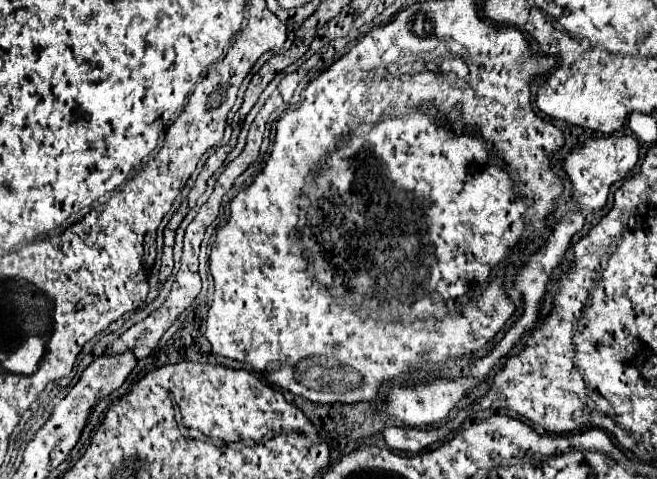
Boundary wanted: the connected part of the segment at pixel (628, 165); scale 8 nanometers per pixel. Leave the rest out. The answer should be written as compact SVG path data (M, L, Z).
M611 135L611 137L593 137L583 141L581 145L577 145L569 155L565 155L563 159L563 171L567 173L569 181L571 181L571 189L573 189L573 201L577 203L577 207L587 207L587 209L603 209L607 203L607 195L609 195L609 187L617 181L627 177L633 167L637 165L639 159L639 143L633 135Z

